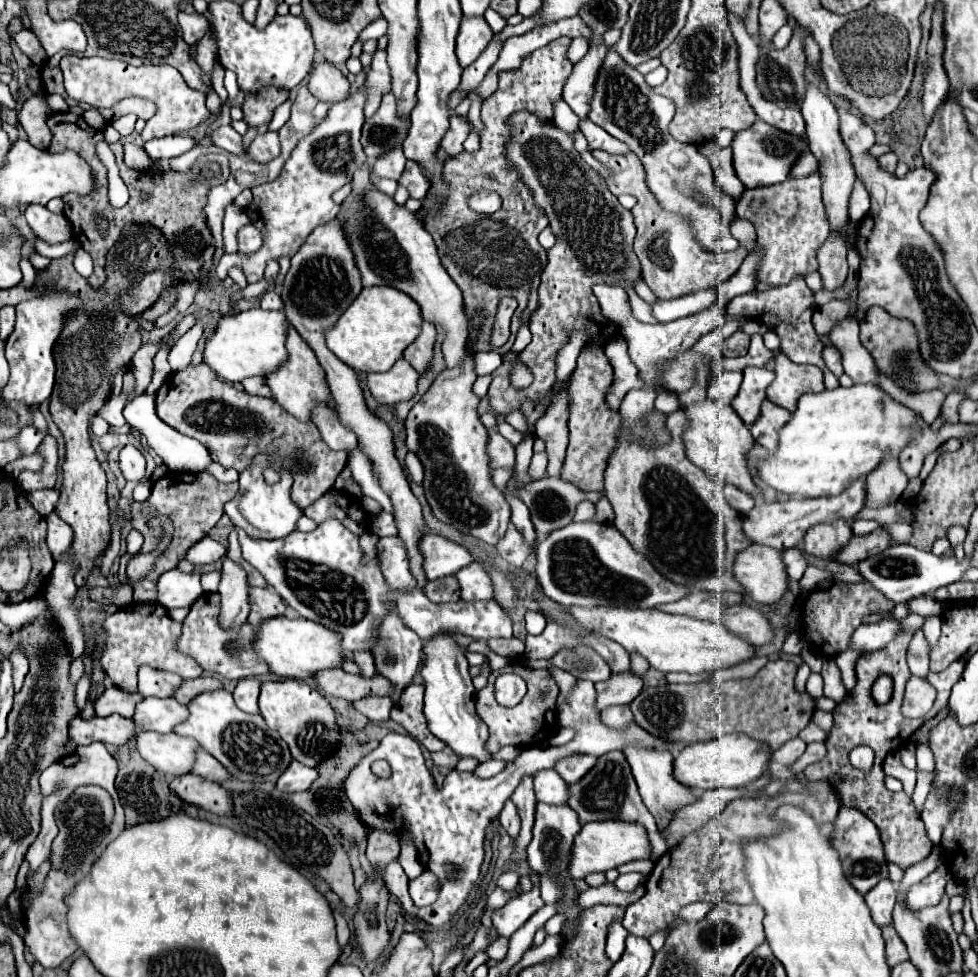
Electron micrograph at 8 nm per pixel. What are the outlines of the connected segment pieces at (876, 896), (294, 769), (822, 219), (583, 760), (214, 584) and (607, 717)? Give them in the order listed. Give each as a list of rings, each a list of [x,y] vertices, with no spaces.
[[[882,880],[876,884],[874,890],[870,890],[864,896],[864,900],[872,912],[872,918],[880,928],[892,924],[892,910],[896,904],[896,894],[898,894],[896,884],[890,880]]]
[[[292,760],[290,766],[286,768],[286,772],[278,778],[276,790],[280,790],[280,792],[304,792],[310,788],[310,784],[314,782],[316,776],[318,776],[318,772],[314,768],[308,768],[304,764]]]
[[[814,172],[804,178],[784,180],[776,186],[746,188],[738,198],[736,214],[738,218],[754,224],[758,246],[762,248],[762,260],[756,268],[758,282],[768,286],[782,286],[788,284],[794,274],[804,276],[806,272],[818,268],[816,250],[830,232],[820,178],[820,172]]]
[[[574,754],[574,756],[568,756],[568,758],[562,758],[554,770],[568,782],[568,784],[574,784],[578,782],[592,766],[596,764],[596,758],[590,756],[590,754]]]
[[[220,572],[202,574],[202,588],[204,588],[204,592],[216,592],[218,590],[218,582],[220,582]]]
[[[610,706],[602,710],[600,720],[608,728],[628,728],[628,724],[632,722],[632,712],[628,706]]]

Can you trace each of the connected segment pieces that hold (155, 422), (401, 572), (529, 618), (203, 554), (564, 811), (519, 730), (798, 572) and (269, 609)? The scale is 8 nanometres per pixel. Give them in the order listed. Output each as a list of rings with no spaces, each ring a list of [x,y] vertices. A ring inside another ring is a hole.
[[[146,392],[140,394],[140,396],[136,396],[132,402],[126,404],[126,408],[124,408],[124,418],[126,418],[126,424],[128,424],[130,428],[138,430],[138,432],[148,440],[148,446],[150,446],[150,448],[162,458],[162,462],[164,462],[166,466],[170,466],[174,472],[194,472],[194,474],[196,474],[196,472],[202,472],[202,470],[212,462],[208,450],[206,450],[198,440],[180,434],[178,430],[174,430],[172,426],[168,426],[166,422],[162,422],[162,420],[158,418],[156,408],[154,408],[154,396],[150,396],[150,394],[146,394]]]
[[[398,536],[380,538],[376,544],[378,550],[378,562],[382,568],[382,574],[386,576],[386,582],[394,590],[408,592],[417,585],[412,572],[410,572],[410,558],[406,552],[404,542]]]
[[[526,612],[526,630],[528,634],[538,634],[542,632],[542,628],[546,628],[546,618],[542,612]]]
[[[206,536],[204,540],[196,542],[196,544],[188,550],[186,560],[194,562],[196,566],[204,566],[204,564],[218,562],[220,558],[224,558],[224,554],[226,554],[226,548],[224,548],[220,542],[216,542],[216,540],[212,540],[210,536]]]
[[[536,804],[536,822],[534,822],[534,838],[528,844],[528,864],[538,874],[550,874],[556,876],[562,882],[570,882],[570,876],[566,874],[566,864],[572,848],[572,840],[580,830],[578,816],[570,810],[568,804],[554,806],[554,804]]]
[[[520,666],[518,670],[520,670],[520,676],[528,684],[528,692],[522,698],[522,704],[518,704],[514,708],[500,706],[496,702],[494,694],[492,694],[492,678],[490,678],[488,686],[476,694],[476,712],[488,726],[490,738],[488,738],[486,746],[488,746],[488,750],[492,754],[498,752],[502,746],[508,746],[508,744],[512,744],[512,746],[528,746],[534,740],[534,736],[538,732],[542,732],[542,728],[544,728],[544,736],[548,736],[550,728],[552,728],[552,722],[554,722],[554,708],[556,708],[554,702],[556,702],[556,696],[558,696],[558,686],[556,686],[552,674],[548,670],[530,670],[530,668],[524,668],[524,666]],[[542,692],[548,694],[544,700],[540,700]]]
[[[788,548],[782,552],[782,560],[786,564],[786,574],[788,574],[788,580],[800,580],[804,570],[806,570],[806,560],[802,558],[800,554],[800,548]]]
[[[250,586],[250,616],[247,623],[256,628],[262,620],[266,618],[274,618],[274,616],[282,616],[286,612],[286,604],[282,602],[282,598],[268,588],[254,588]]]

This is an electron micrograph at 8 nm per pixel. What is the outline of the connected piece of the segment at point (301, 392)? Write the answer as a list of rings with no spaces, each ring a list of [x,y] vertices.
[[[288,324],[286,350],[288,350],[286,364],[282,364],[282,368],[276,368],[274,372],[270,372],[270,376],[266,376],[264,380],[270,386],[274,400],[284,410],[288,410],[292,416],[296,416],[300,420],[310,420],[312,408],[318,402],[326,402],[328,400],[328,386],[324,382],[324,370],[320,368],[314,352],[308,348],[308,344],[298,336],[294,326],[290,326],[290,324]]]

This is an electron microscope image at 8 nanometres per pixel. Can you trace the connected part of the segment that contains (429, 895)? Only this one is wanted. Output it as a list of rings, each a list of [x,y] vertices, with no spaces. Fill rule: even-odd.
[[[424,870],[418,878],[408,882],[408,892],[410,892],[410,898],[414,900],[416,906],[432,904],[436,900],[436,896],[438,896],[436,876],[432,876],[432,872]]]

